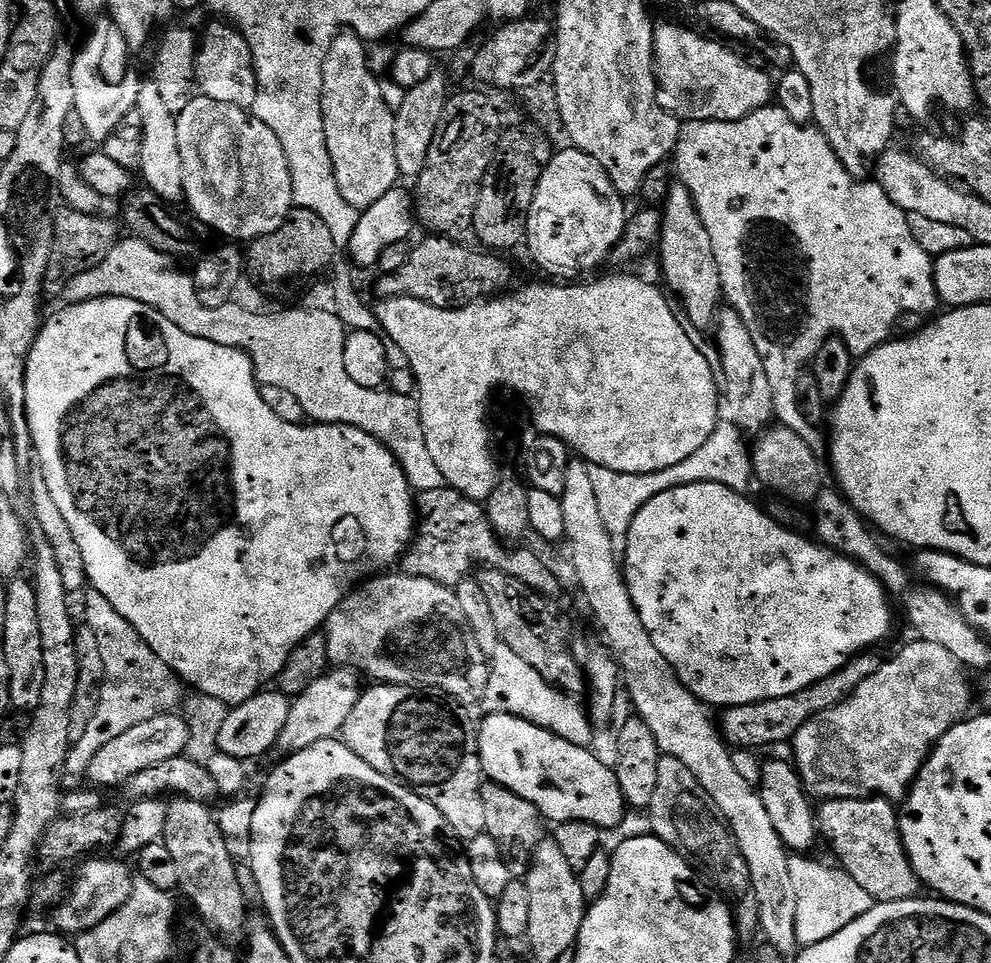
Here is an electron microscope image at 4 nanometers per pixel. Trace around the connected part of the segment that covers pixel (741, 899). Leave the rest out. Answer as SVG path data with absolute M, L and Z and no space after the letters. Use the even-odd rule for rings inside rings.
M661 755L658 762L658 784L653 800L646 809L652 819L651 835L669 844L701 880L707 882L721 896L734 902L736 935L741 945L748 944L761 935L758 898L750 882L750 866L742 858L742 850L724 820L723 814L714 806L714 798L702 790L698 778L678 762L678 758Z

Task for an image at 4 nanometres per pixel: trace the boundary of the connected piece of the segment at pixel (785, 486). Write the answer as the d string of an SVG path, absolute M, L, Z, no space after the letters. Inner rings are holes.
M772 426L763 434L755 437L756 445L751 445L752 470L757 481L760 480L777 497L798 504L811 505L821 491L826 488L824 472L816 452L795 432L792 426Z

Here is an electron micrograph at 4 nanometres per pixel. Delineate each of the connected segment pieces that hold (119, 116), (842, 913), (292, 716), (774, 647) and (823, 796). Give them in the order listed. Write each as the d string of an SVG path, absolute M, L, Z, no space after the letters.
M96 28L92 32L92 37L76 53L74 62L74 111L82 114L82 123L86 125L86 134L89 141L103 142L108 139L109 134L114 129L120 127L129 119L128 115L133 115L136 103L140 97L141 77L129 74L122 78L122 82L111 84L104 80L100 73L102 66L102 54L106 54L106 42L110 35L109 29Z
M804 854L789 855L790 879L794 881L794 894L798 894L798 945L817 944L850 926L862 914L872 909L874 903L870 894L850 878L850 874L839 866L831 868L816 860L807 860Z
M343 666L333 667L324 673L302 693L291 701L286 726L278 738L276 748L284 754L301 752L323 740L339 737L344 730L346 718L350 718L350 710L354 710L356 700L360 697L361 677L355 671Z
M687 484L666 490L650 498L650 502L638 510L630 526L628 545L622 550L622 571L630 590L630 598L638 610L638 618L642 618L642 626L646 626L650 638L654 638L658 654L666 658L666 662L676 672L676 677L704 705L713 709L716 707L717 710L782 698L786 694L798 694L798 690L806 690L814 686L814 682L822 682L822 678L846 666L853 656L875 649L872 647L882 643L892 632L892 600L878 578L850 557L825 547L815 539L807 540L792 532L796 530L775 520L763 507L760 509L758 505L751 504L748 498L745 493L735 492L721 484Z
M919 638L913 641L893 660L885 659L880 668L838 706L822 710L822 714L810 718L810 722L806 722L806 726L802 726L802 730L798 730L790 742L796 773L800 775L804 790L813 801L873 798L903 801L912 789L924 761L932 753L932 747L973 711L974 684L972 688L964 664L937 643Z

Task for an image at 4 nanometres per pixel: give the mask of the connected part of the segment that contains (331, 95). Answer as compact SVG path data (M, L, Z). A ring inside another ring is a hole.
M342 30L334 38L323 63L322 98L323 132L326 134L327 152L335 172L336 186L346 202L360 212L378 202L384 194L395 188L400 178L395 159L395 111L389 106L384 90L368 64L367 43L351 30Z

